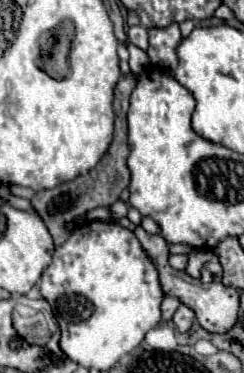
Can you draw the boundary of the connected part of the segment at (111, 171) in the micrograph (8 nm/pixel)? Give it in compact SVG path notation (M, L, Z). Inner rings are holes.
M128 73L126 77L120 77L114 89L114 113L116 113L116 121L114 121L114 139L106 151L106 155L100 159L100 163L86 175L86 177L76 177L74 181L66 181L58 187L40 191L34 195L32 205L36 209L36 213L46 221L46 227L54 239L54 245L60 247L70 231L66 229L68 221L74 221L80 215L86 215L88 211L102 207L102 205L110 205L114 201L118 201L120 193L128 187L130 181L130 173L128 173L128 165L126 165L126 157L128 157L128 143L126 143L126 133L128 133L128 125L126 125L126 113L128 113L128 99L132 89L136 87L136 77L132 73ZM84 181L94 181L92 187L88 187Z

